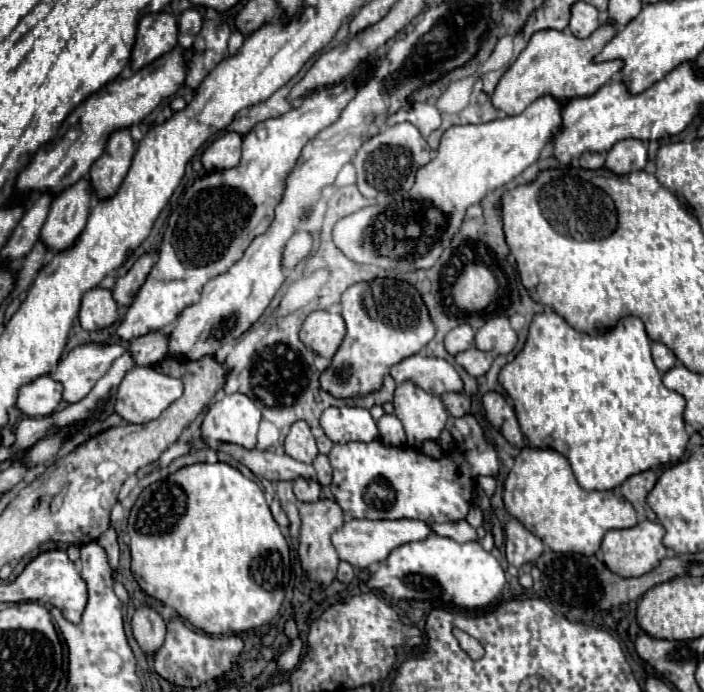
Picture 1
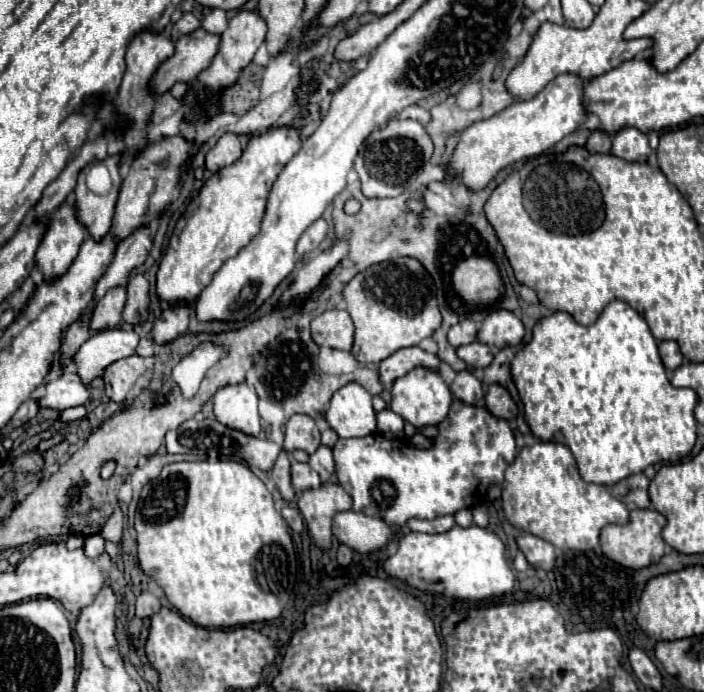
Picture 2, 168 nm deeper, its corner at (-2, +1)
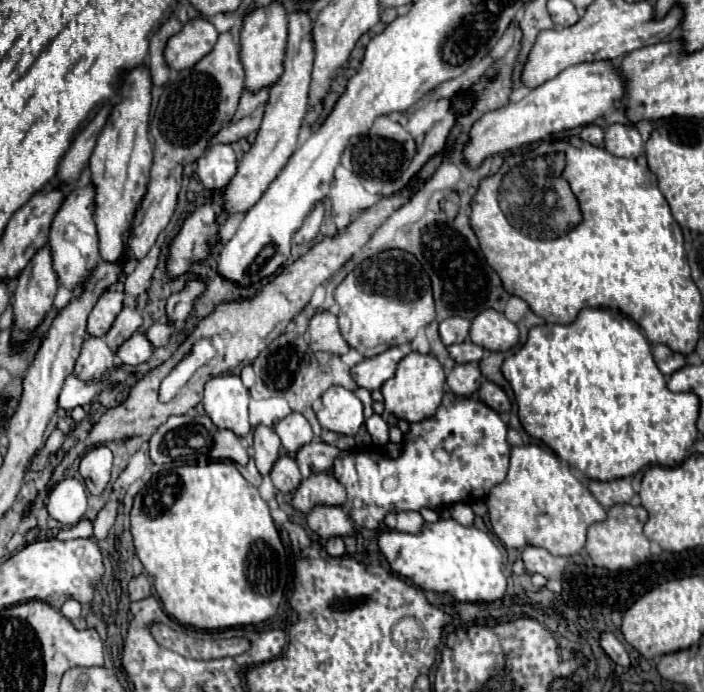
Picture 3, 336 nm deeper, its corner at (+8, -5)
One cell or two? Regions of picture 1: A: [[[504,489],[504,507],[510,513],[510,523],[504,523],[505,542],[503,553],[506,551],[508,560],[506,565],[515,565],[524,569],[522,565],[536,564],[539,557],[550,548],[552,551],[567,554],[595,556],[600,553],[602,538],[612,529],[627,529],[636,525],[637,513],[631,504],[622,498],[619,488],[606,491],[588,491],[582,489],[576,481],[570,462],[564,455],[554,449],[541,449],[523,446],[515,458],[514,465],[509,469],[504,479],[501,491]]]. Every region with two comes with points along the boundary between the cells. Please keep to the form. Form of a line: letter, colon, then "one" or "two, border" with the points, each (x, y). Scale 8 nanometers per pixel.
A: two, border (510, 519), (516, 519), (521, 522), (545, 547)

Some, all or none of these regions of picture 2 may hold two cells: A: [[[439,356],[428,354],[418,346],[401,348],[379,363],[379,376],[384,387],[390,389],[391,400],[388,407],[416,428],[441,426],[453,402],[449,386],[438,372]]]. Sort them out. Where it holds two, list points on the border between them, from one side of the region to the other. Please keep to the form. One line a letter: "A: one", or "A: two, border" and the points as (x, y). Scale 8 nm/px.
A: two, border (437, 371), (422, 366), (414, 367), (399, 377), (390, 388)

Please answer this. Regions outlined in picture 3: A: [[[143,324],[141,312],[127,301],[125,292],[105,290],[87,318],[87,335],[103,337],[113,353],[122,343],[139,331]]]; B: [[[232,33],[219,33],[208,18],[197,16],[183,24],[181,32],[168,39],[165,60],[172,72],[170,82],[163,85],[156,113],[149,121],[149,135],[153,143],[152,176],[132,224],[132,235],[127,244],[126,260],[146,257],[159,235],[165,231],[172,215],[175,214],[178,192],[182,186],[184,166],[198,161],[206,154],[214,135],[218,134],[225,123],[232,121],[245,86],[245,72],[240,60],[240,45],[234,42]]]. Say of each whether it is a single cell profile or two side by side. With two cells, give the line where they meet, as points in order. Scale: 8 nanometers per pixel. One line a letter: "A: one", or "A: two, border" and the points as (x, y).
A: two, border (127, 301), (114, 319), (103, 337)
B: two, border (219, 33), (211, 49), (196, 63), (189, 68), (174, 71)

